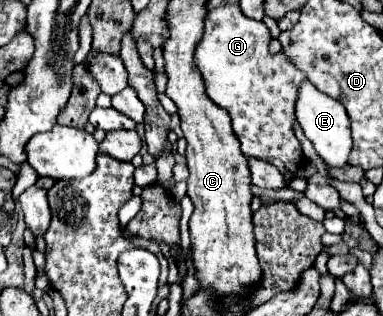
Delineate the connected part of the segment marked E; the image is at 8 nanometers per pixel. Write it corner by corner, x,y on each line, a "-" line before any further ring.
309,80
307,82
301,82
299,86
299,92
297,92
297,102
295,102
295,118
297,122
301,124
305,136
313,142
317,154
329,164
329,166
335,166
335,168
341,168
347,164
347,156
351,152
351,128
349,128
349,118
347,118
347,112
345,108
325,96
323,92
319,92

